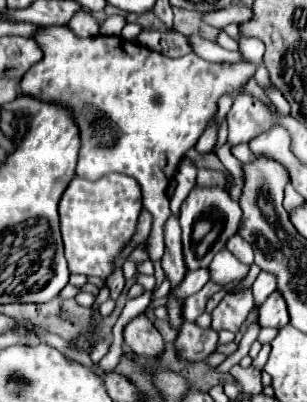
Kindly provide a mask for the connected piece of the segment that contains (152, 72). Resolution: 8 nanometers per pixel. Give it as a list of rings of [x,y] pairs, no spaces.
[[[40,26],[34,40],[42,46],[44,58],[34,64],[26,76],[20,80],[20,90],[24,94],[34,94],[44,102],[58,102],[68,106],[82,132],[82,148],[76,166],[76,174],[82,178],[102,178],[108,172],[122,172],[138,180],[142,186],[142,204],[152,214],[152,234],[148,238],[148,252],[152,260],[160,260],[164,254],[164,224],[170,218],[170,206],[166,198],[166,188],[174,178],[180,160],[188,148],[192,148],[200,134],[204,132],[208,120],[218,110],[218,98],[228,92],[238,94],[242,82],[254,76],[256,66],[262,62],[264,42],[258,38],[240,36],[240,52],[246,58],[242,64],[212,64],[196,54],[184,58],[166,58],[152,52],[138,42],[128,42],[118,36],[94,36],[94,38],[74,38],[66,26]]]

